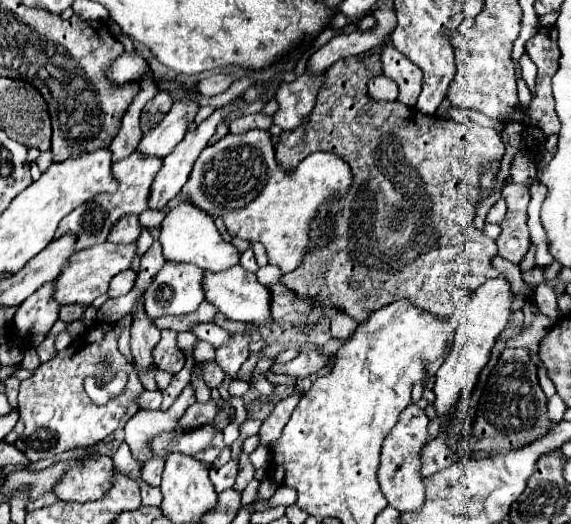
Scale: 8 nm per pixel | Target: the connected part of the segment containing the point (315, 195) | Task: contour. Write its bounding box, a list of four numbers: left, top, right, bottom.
[179,129,349,273]

